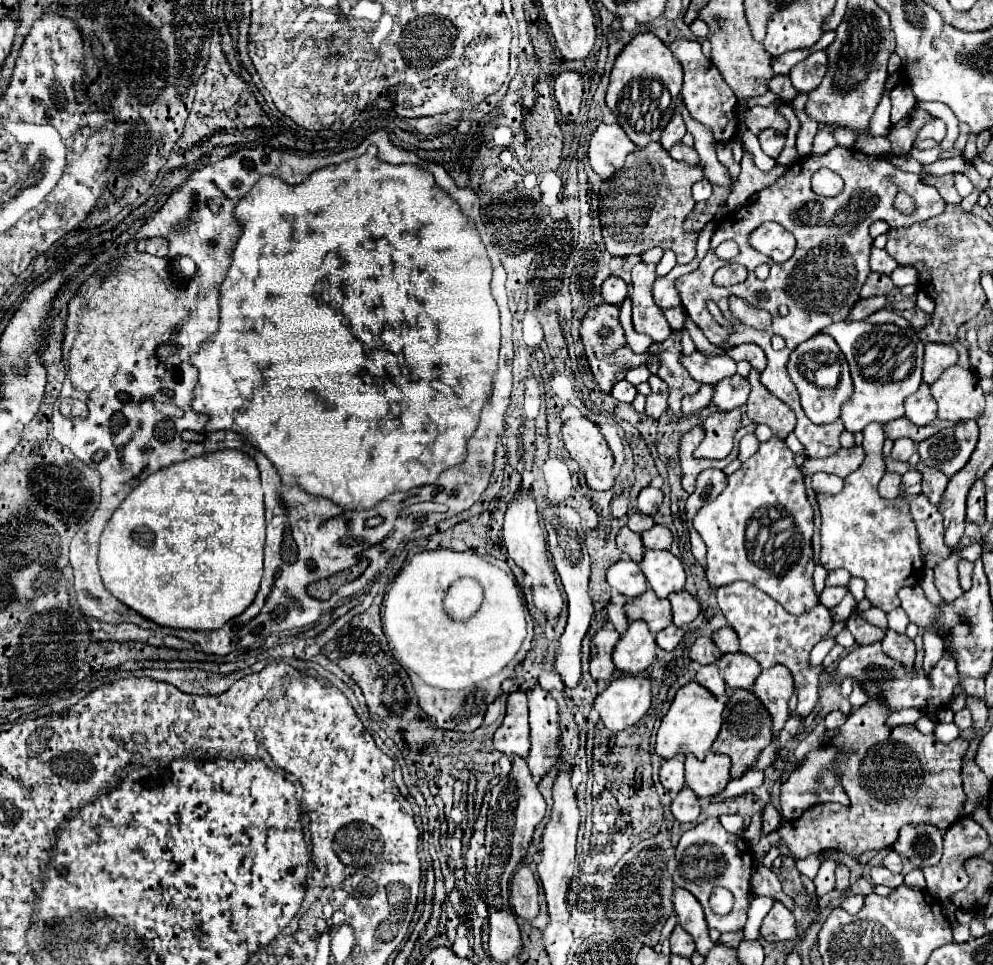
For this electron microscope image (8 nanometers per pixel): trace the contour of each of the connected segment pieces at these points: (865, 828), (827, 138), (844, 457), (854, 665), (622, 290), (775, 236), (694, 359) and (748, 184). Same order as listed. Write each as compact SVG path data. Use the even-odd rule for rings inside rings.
M873 698L855 710L843 726L827 734L825 744L829 742L841 752L835 760L835 770L851 806L819 804L807 810L795 826L785 822L777 828L781 842L797 860L829 848L859 858L865 852L893 844L905 824L925 822L947 830L963 814L961 762L969 740L957 738L951 744L941 744L933 736L919 734L913 726L885 726L887 716L883 702Z
M823 126L819 132L817 132L817 136L815 136L815 140L813 140L813 152L811 154L817 154L817 156L821 156L821 154L825 154L825 152L829 152L837 142L835 142L835 138L831 136L831 130L833 130L835 126Z
M861 446L839 448L837 454L833 454L831 458L825 458L825 460L811 460L811 458L807 458L805 464L803 464L803 474L811 476L815 472L829 472L829 474L837 474L837 476L845 478L853 470L859 468L863 458L865 458L865 454L863 454Z
M881 644L857 646L855 650L851 650L845 658L837 662L835 676L857 680L869 696L879 696L885 702L889 712L899 712L903 708L917 708L925 714L931 714L931 712L935 714L937 710L945 708L951 702L953 690L959 682L955 660L949 656L949 652L943 652L943 658L929 672L925 672L923 668L907 670L905 666L901 666L901 662L887 656L881 650Z
M611 276L611 278L607 278L605 282L603 282L603 286L601 286L601 296L603 296L603 300L607 302L607 304L621 304L625 298L627 298L627 284L621 280L621 278L617 278L617 276Z
M765 222L749 234L749 244L775 262L785 262L795 252L795 238L777 222Z
M695 350L691 356L681 354L681 364L697 382L703 384L717 384L719 380L735 374L735 362L733 358L727 358L727 354L705 358L705 354Z
M743 152L743 160L741 160L741 174L737 178L737 182L731 186L731 194L727 198L727 206L729 210L737 210L741 206L747 204L749 196L755 192L761 192L763 188L771 186L781 174L785 174L785 168L789 166L775 166L769 172L761 172L755 164L753 164L753 156L749 152Z

